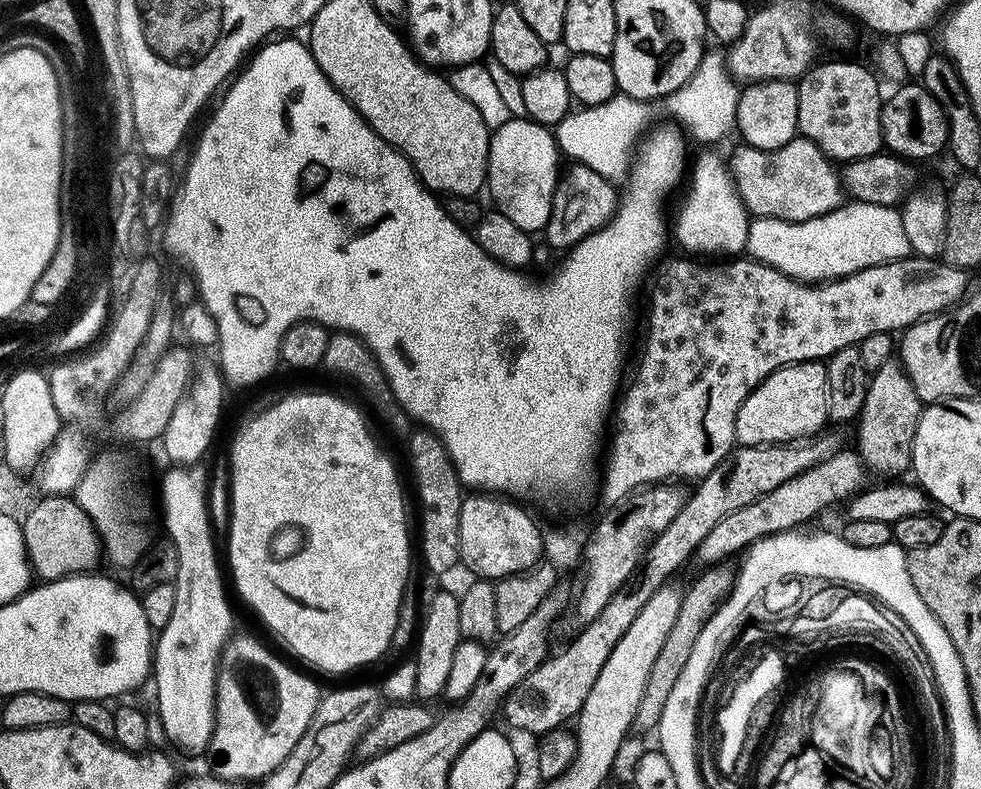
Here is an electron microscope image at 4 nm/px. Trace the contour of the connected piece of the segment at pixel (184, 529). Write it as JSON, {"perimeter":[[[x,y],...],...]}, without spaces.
{"perimeter":[[[192,520],[190,526],[162,526],[176,554],[176,597],[170,622],[154,640],[156,712],[172,744],[184,752],[207,753],[216,726],[216,672],[220,654],[233,635],[232,608],[220,577],[222,560],[216,557],[212,537],[214,520]]]}

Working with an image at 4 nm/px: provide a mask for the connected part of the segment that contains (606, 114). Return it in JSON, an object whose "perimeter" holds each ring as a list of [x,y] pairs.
{"perimeter":[[[618,92],[596,107],[575,109],[554,128],[557,147],[569,159],[590,166],[612,183],[623,183],[631,171],[632,153],[648,128],[646,108],[645,101]]]}

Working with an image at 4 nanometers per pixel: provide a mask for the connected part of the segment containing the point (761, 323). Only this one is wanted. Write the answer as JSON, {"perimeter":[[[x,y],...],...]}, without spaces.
{"perimeter":[[[684,258],[688,260],[668,260],[665,259],[663,263],[655,269],[654,275],[651,277],[652,280],[652,293],[648,296],[648,325],[644,328],[644,341],[640,344],[640,357],[636,360],[636,369],[632,372],[632,381],[627,384],[626,387],[619,393],[618,403],[614,408],[614,428],[616,424],[616,433],[611,433],[610,444],[612,440],[612,453],[608,456],[608,461],[603,461],[602,464],[602,483],[599,485],[598,492],[599,495],[604,495],[605,505],[615,506],[621,504],[627,496],[632,495],[633,492],[641,489],[647,488],[653,484],[663,484],[665,482],[685,482],[684,480],[693,480],[693,482],[699,481],[701,478],[706,477],[712,470],[714,470],[719,464],[723,463],[724,460],[729,458],[734,445],[736,444],[736,419],[738,418],[738,410],[742,406],[742,402],[746,402],[746,398],[749,394],[754,391],[756,387],[766,379],[767,376],[774,370],[778,370],[782,366],[787,364],[797,364],[798,362],[806,362],[807,360],[822,360],[827,361],[828,357],[833,356],[838,350],[843,348],[851,348],[853,346],[859,345],[861,340],[870,338],[870,334],[878,334],[879,332],[890,332],[893,334],[899,333],[901,330],[910,327],[912,324],[916,324],[919,320],[925,320],[927,316],[938,316],[947,313],[949,310],[957,307],[958,299],[956,300],[956,275],[958,275],[958,269],[955,264],[951,262],[945,262],[943,264],[943,259],[940,258],[905,258],[903,260],[892,260],[889,264],[879,264],[878,266],[870,266],[866,270],[858,270],[854,274],[849,276],[842,276],[839,280],[825,280],[823,282],[805,282],[802,280],[795,280],[792,276],[787,276],[782,274],[778,269],[772,268],[768,264],[761,264],[758,260],[753,260],[751,258],[732,258],[727,262],[720,262],[724,264],[695,264],[695,259]]]}

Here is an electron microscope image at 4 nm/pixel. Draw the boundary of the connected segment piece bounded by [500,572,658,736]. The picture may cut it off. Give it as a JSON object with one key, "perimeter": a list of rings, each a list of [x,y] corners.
{"perimeter":[[[649,572],[639,581],[639,578],[629,586],[625,586],[616,592],[614,598],[606,604],[598,618],[588,625],[568,646],[568,648],[555,656],[551,655],[535,668],[526,679],[510,692],[500,707],[501,715],[514,728],[541,736],[551,730],[559,729],[566,720],[571,721],[580,713],[581,706],[602,666],[605,665],[610,651],[618,644],[618,639],[629,629],[631,622],[638,616],[646,602],[653,597],[654,590],[658,586],[658,578],[655,573]]]}

